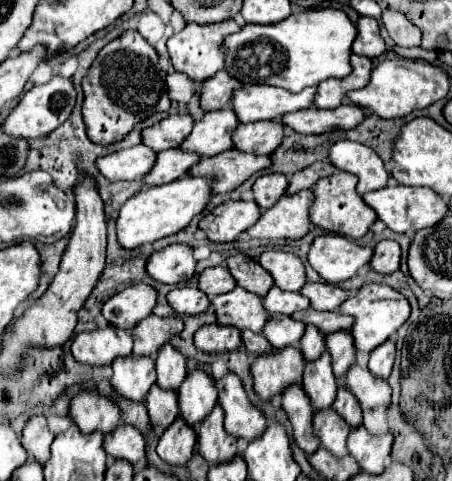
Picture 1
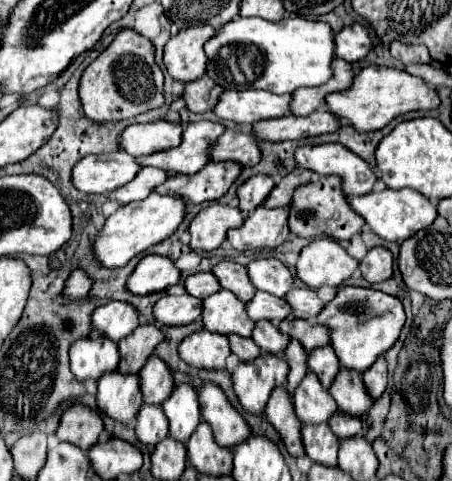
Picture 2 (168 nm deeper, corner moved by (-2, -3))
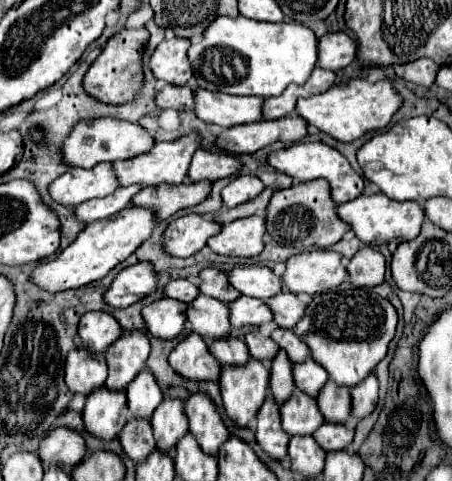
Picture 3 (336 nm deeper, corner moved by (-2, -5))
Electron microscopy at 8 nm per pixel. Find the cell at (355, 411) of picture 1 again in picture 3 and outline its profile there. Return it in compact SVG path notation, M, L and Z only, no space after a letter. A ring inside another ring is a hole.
M326 421L312 437L326 451L338 451L338 449L346 449L352 443L352 439L354 439L354 427L350 423L332 425L332 423Z

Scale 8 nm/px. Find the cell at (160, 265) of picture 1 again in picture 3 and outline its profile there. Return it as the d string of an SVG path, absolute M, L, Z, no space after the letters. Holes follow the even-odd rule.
M148 261L136 263L132 267L122 269L112 281L110 289L104 295L104 301L112 307L130 307L138 303L158 287L158 273L154 265Z

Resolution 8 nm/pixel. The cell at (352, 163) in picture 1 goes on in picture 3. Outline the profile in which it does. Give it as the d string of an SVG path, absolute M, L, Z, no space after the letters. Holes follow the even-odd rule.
M296 143L288 149L280 149L280 151L272 151L268 155L268 163L280 171L286 173L298 181L312 181L318 177L328 179L330 189L332 189L332 199L334 203L346 203L352 201L354 197L358 197L364 189L364 179L352 169L352 165L348 163L348 159L342 153L336 153L336 149L324 145L324 143Z

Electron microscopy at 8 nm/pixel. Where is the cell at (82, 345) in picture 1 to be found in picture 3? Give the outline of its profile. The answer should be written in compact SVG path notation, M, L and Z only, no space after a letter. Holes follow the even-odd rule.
M74 349L66 357L64 381L72 393L92 393L104 385L108 375L108 365L104 353L88 353L88 349Z

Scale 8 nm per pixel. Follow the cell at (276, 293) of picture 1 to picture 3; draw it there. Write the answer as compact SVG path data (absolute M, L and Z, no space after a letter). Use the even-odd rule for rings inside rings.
M240 297L230 303L230 323L232 327L260 327L262 323L272 321L272 311L268 311L268 305L254 297Z

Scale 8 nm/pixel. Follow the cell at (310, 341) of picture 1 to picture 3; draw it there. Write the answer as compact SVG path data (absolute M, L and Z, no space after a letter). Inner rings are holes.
M280 349L278 355L272 361L270 367L270 391L276 399L278 405L282 405L284 401L288 401L288 397L292 395L292 391L296 389L296 383L292 383L292 361L288 361L288 355Z

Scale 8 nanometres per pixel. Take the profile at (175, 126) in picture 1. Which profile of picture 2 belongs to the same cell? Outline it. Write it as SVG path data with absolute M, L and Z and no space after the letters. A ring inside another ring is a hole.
M154 121L154 123L144 123L144 125L130 125L120 133L120 149L130 153L130 155L152 155L156 151L168 151L180 143L180 133L182 127L178 123L168 123L168 121Z

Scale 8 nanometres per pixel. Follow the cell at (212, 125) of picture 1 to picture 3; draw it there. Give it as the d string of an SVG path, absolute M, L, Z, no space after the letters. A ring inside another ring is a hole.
M192 131L176 141L162 141L156 143L154 149L150 153L144 155L136 155L132 159L124 159L124 161L114 161L114 171L120 179L120 185L160 185L160 183L182 183L188 177L188 165L192 161L192 153L196 149L200 149L202 137L198 131Z

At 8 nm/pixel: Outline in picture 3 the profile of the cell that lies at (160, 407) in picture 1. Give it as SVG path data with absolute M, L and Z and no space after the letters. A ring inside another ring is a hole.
M130 419L120 431L118 439L122 443L124 453L134 461L142 461L144 457L148 457L148 453L156 449L150 419Z

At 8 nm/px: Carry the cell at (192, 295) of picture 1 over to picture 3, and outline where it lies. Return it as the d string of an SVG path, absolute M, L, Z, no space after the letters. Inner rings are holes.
M168 297L158 299L142 309L142 317L148 325L150 335L160 337L160 339L174 339L184 331L186 317L184 309L188 305L182 301L172 301Z

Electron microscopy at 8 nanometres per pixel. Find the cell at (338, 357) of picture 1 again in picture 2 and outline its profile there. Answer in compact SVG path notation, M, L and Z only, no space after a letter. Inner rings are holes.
M320 347L308 353L308 369L320 379L320 383L328 389L336 371L340 371L340 363L336 363L336 355L332 355L332 347Z

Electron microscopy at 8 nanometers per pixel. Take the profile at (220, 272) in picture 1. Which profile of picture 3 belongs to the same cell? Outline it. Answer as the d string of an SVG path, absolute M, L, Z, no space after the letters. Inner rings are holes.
M174 279L164 287L164 295L184 303L192 303L200 295L200 289L196 289L196 285L188 279Z

